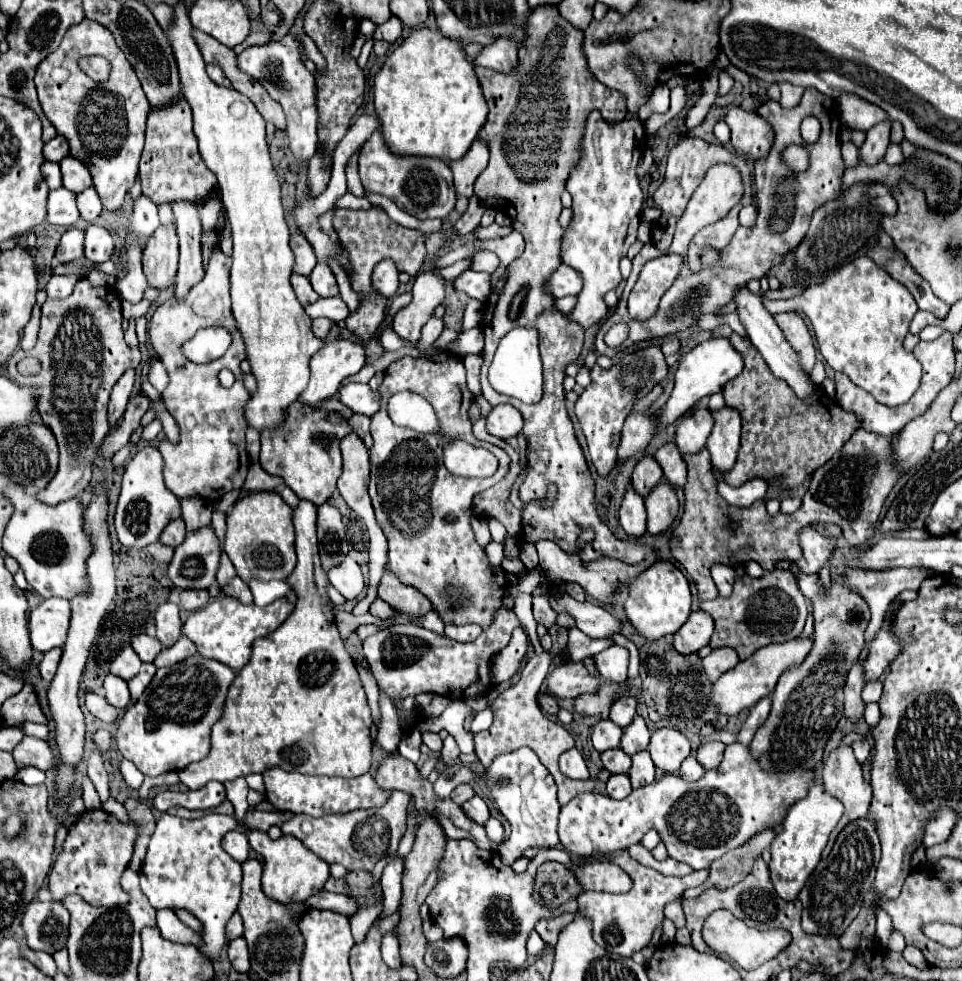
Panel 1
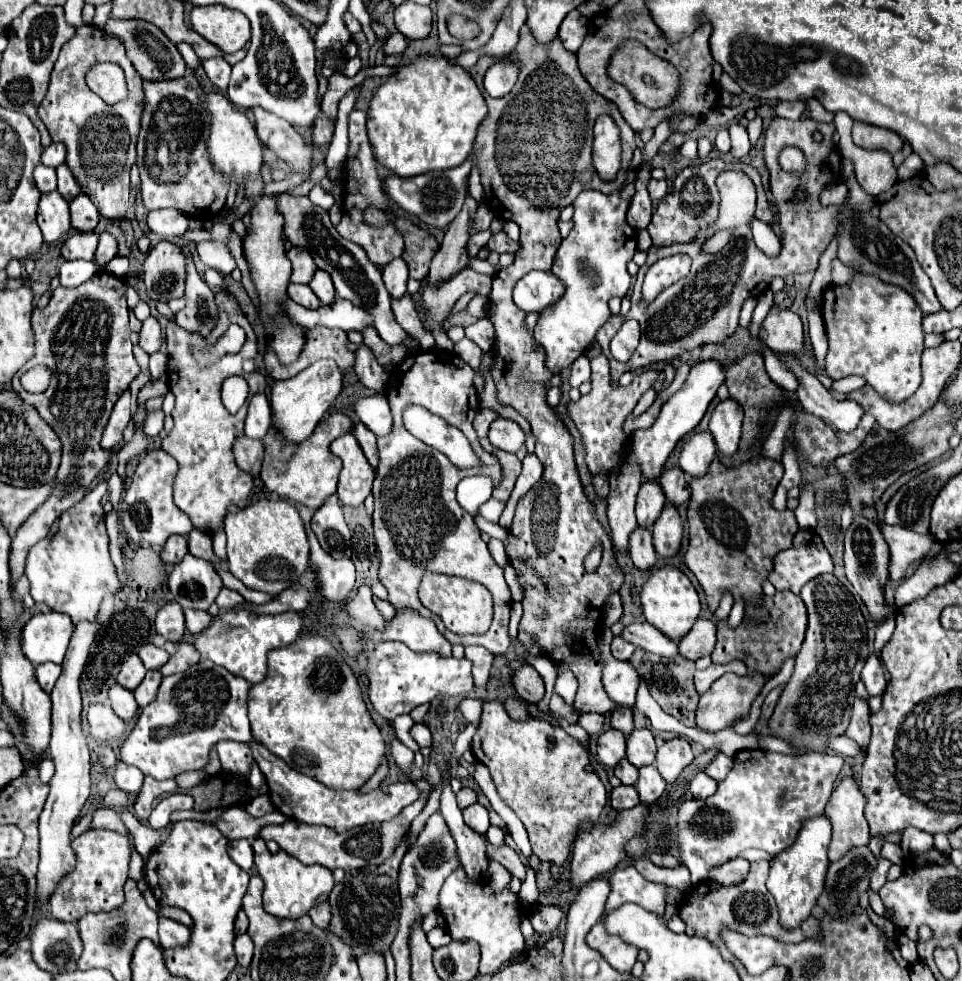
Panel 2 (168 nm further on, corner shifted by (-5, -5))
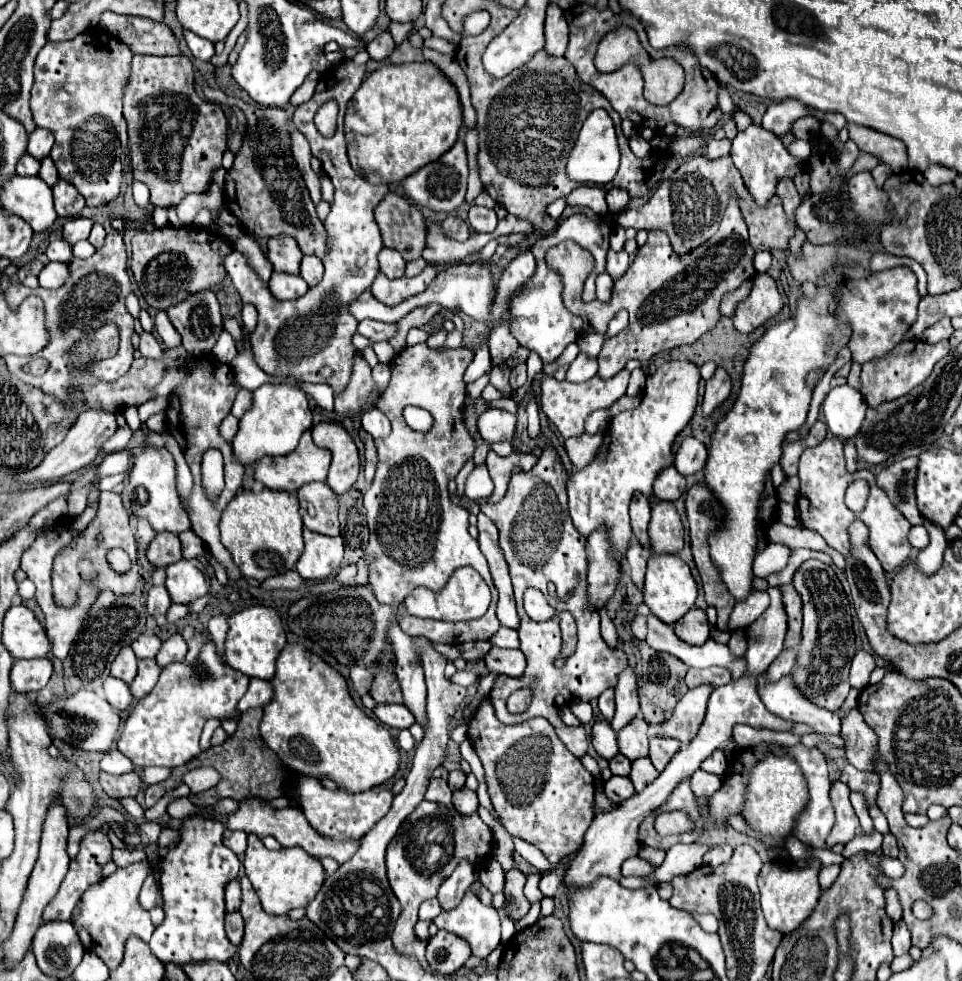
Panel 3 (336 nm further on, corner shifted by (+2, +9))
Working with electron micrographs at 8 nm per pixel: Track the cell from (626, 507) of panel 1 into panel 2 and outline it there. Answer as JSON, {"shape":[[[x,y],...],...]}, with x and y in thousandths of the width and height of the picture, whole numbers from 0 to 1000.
{"shape":[[[662,538],[654,550],[654,567],[664,581],[677,581],[683,575],[683,563],[679,559],[677,542],[673,538]]]}

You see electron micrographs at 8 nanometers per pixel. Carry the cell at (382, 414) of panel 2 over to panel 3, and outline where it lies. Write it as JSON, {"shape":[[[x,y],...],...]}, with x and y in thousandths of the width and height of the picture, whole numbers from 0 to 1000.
{"shape":[[[383,416],[376,424],[376,436],[380,440],[385,440],[389,446],[397,446],[397,444],[403,442],[405,430],[403,430],[401,422],[395,420],[393,416]]]}

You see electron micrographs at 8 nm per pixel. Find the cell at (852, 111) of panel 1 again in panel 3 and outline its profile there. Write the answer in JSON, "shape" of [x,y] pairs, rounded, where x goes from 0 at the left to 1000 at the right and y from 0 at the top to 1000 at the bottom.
{"shape":[[[881,126],[881,135],[884,135],[884,143],[888,143],[894,153],[915,159],[915,163],[923,167],[929,175],[936,175],[944,169],[940,145],[892,126]]]}

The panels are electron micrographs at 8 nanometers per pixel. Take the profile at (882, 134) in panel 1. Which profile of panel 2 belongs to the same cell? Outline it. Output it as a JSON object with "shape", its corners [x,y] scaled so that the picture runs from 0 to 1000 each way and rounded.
{"shape":[[[879,114],[868,115],[867,125],[870,137],[874,139],[870,151],[876,161],[885,161],[889,165],[889,181],[893,190],[907,202],[924,194],[932,186],[932,173],[926,165],[926,157],[918,153],[891,151],[885,145],[888,122]]]}

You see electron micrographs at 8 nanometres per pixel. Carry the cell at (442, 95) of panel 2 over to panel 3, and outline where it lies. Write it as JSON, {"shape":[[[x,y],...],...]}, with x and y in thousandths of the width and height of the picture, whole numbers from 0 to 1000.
{"shape":[[[447,61],[401,65],[389,71],[376,84],[364,106],[366,112],[360,114],[358,124],[364,167],[387,188],[412,188],[457,161],[472,149],[480,128],[476,92]]]}

